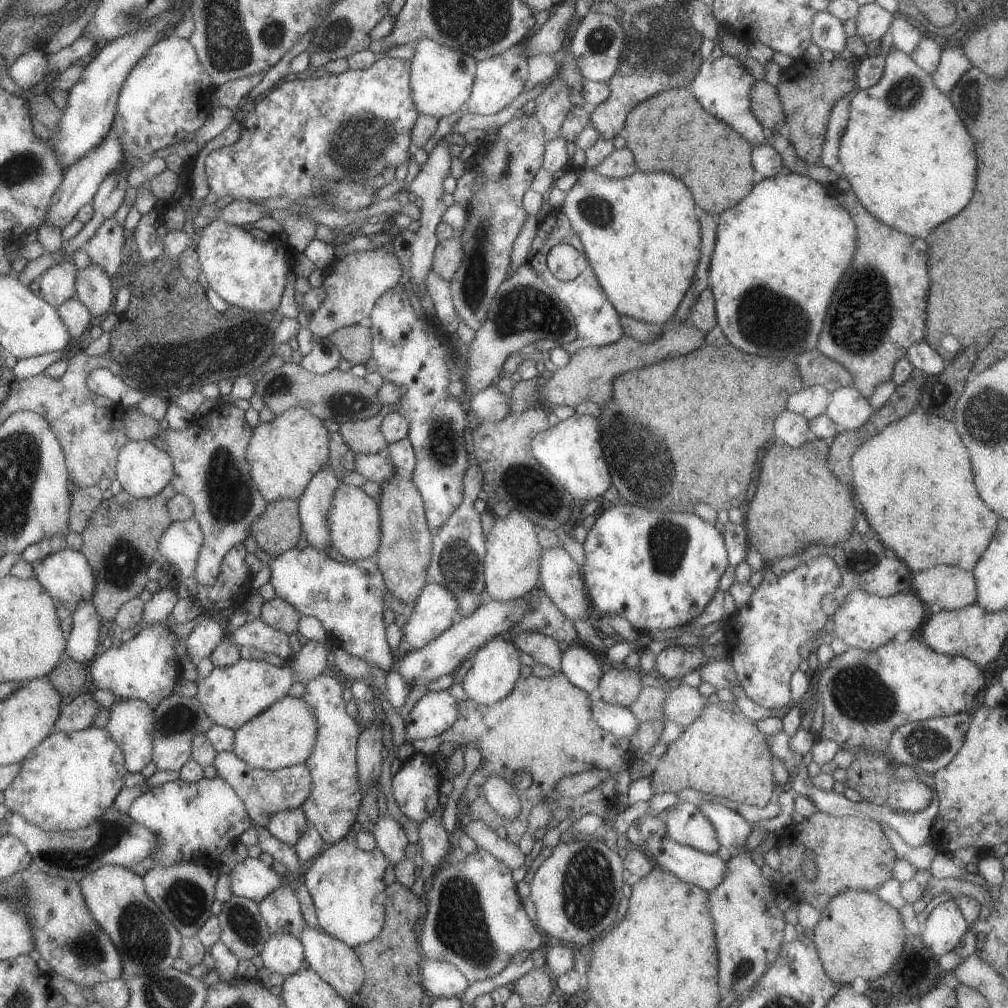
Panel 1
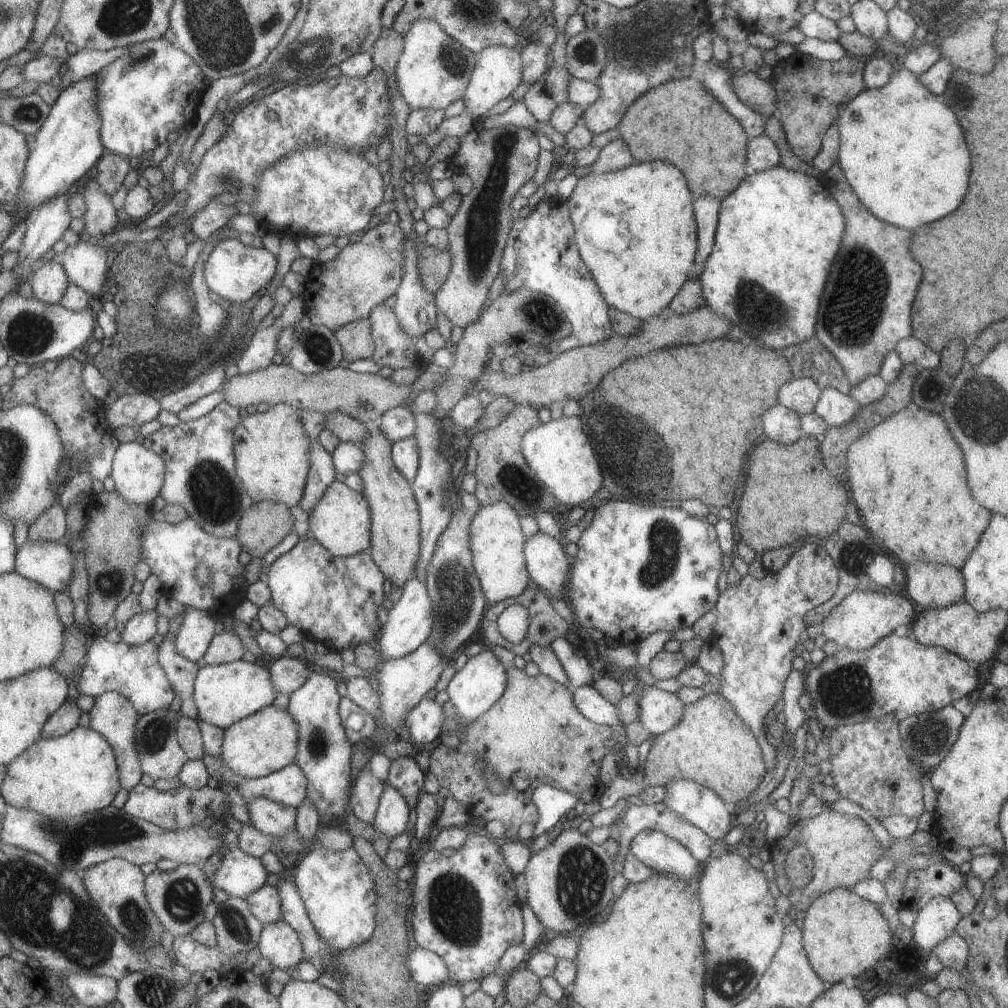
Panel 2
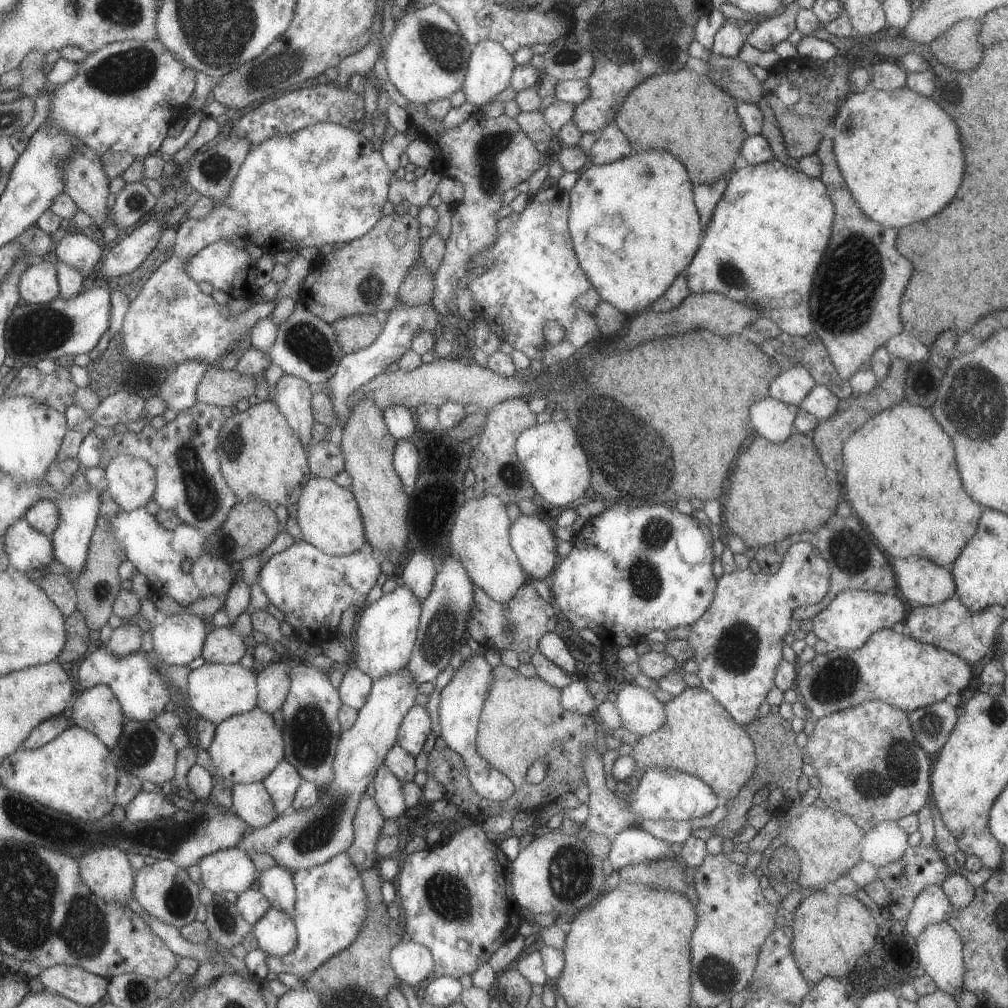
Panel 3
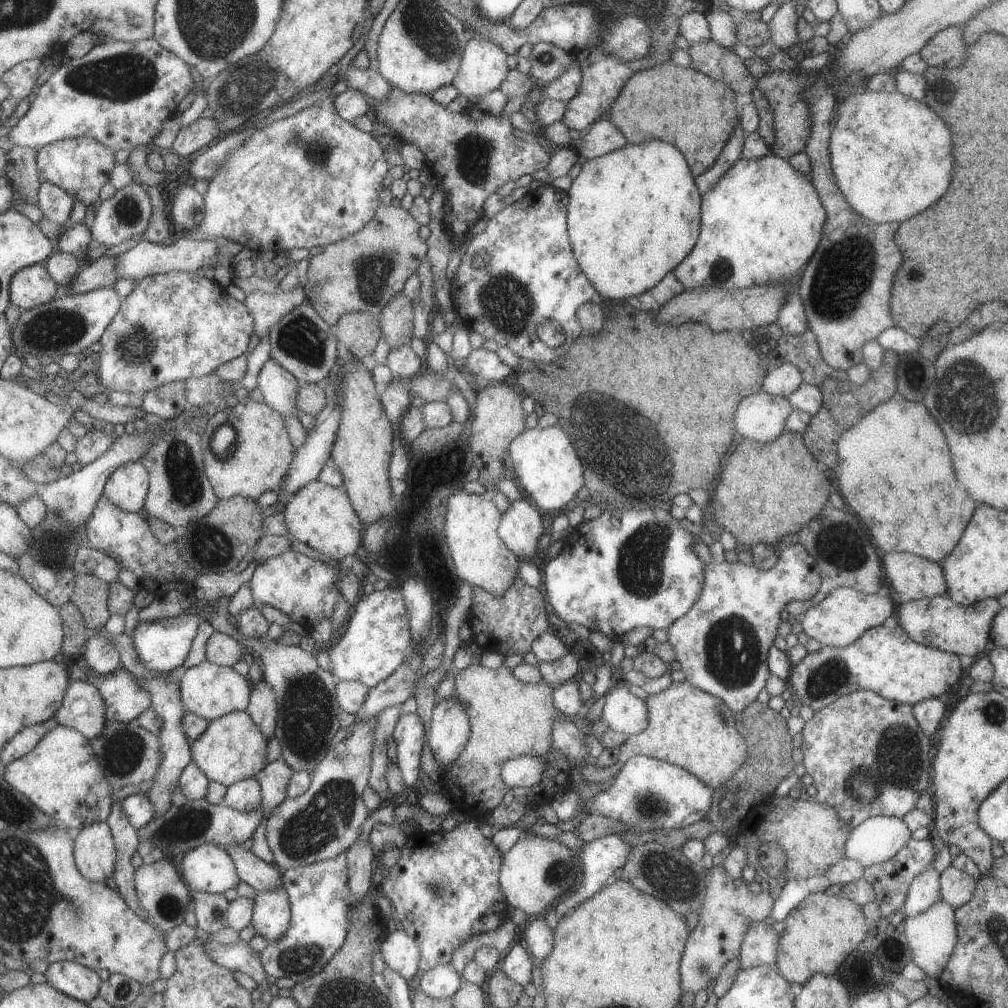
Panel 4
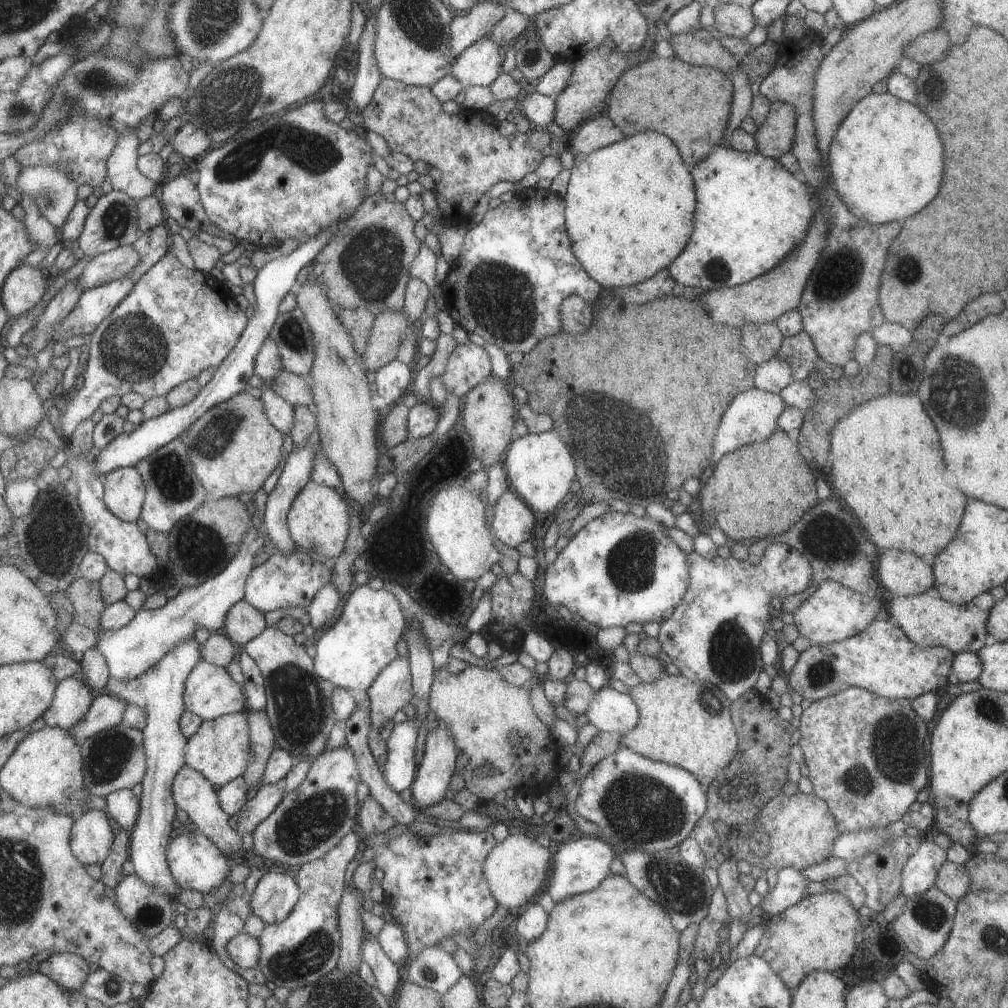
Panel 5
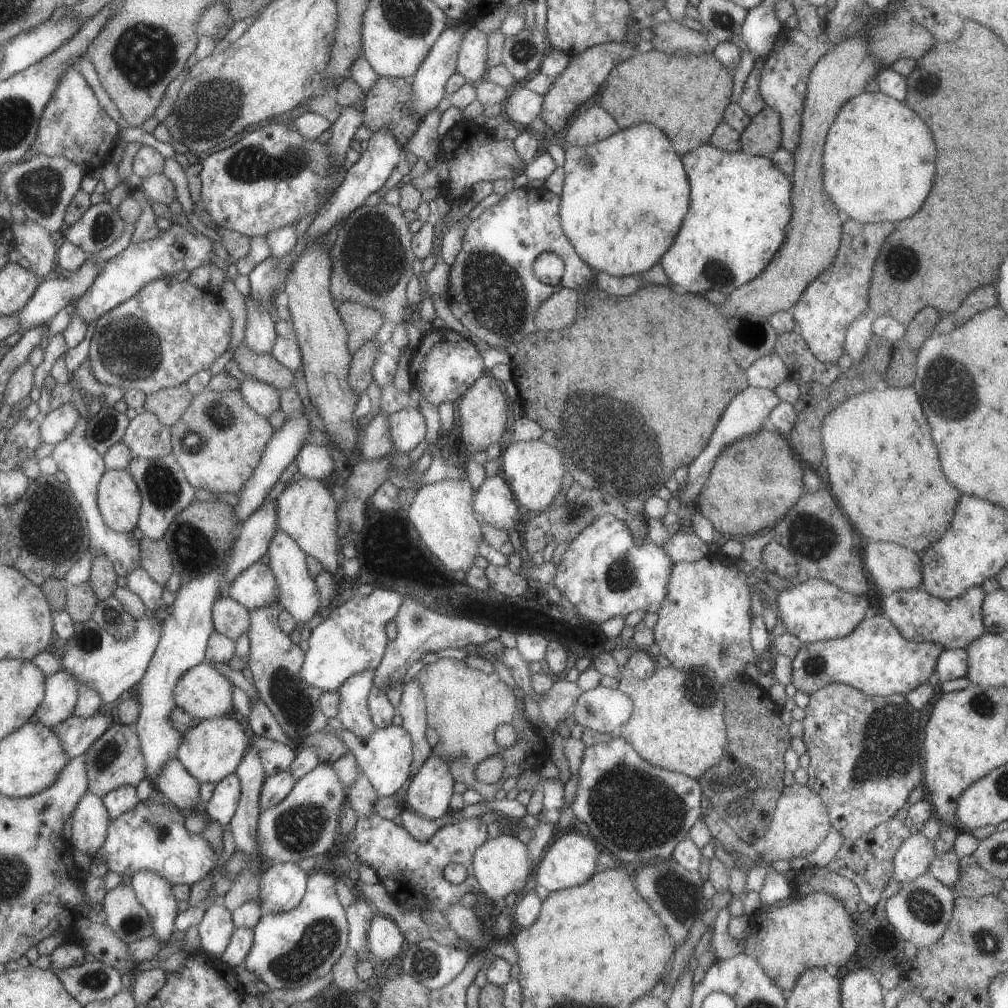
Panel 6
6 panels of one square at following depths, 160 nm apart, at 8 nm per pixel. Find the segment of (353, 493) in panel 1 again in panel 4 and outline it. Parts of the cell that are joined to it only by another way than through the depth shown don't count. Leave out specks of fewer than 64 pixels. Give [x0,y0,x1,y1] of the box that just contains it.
[282,478,361,561]

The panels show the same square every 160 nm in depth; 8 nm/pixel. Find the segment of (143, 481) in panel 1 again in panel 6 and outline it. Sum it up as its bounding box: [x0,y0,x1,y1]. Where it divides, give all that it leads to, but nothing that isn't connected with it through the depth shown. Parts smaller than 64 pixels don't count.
[96,469,141,533]

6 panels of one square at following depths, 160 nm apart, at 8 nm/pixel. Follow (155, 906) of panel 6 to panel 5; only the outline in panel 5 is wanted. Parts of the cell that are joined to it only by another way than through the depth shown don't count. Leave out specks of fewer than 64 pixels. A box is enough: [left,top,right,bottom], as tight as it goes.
[104,635,200,900]

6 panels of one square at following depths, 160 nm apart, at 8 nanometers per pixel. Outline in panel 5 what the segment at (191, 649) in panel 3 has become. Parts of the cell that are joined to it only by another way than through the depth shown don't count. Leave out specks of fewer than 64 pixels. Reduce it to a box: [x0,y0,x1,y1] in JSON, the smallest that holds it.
[94,525,264,681]

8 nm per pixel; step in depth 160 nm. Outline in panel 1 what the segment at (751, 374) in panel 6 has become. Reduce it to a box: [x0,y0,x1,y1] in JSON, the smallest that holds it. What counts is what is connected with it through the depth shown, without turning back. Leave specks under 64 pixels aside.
[787,385,830,419]

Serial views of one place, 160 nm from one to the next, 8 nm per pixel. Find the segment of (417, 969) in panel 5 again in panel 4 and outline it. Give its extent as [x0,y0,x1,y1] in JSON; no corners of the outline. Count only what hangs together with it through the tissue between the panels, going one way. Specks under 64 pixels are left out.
[418,963,462,999]

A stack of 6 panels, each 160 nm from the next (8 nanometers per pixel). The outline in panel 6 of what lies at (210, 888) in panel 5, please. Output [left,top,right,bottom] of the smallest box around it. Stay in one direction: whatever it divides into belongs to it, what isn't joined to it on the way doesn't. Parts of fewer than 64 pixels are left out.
[95,794,219,887]

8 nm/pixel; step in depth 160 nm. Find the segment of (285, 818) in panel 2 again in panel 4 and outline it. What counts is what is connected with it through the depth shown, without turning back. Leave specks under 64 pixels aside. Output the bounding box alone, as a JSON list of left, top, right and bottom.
[221,777,261,812]

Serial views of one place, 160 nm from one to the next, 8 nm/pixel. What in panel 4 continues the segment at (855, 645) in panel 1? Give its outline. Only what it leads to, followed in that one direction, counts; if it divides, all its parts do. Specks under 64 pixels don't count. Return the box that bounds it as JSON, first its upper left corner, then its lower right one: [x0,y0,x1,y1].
[801,587,894,647]

